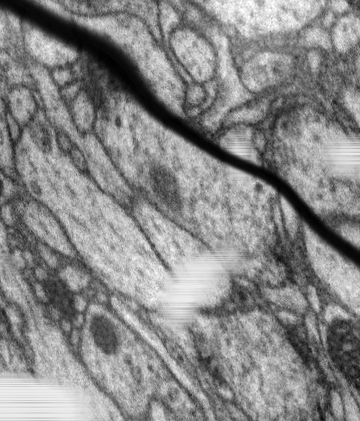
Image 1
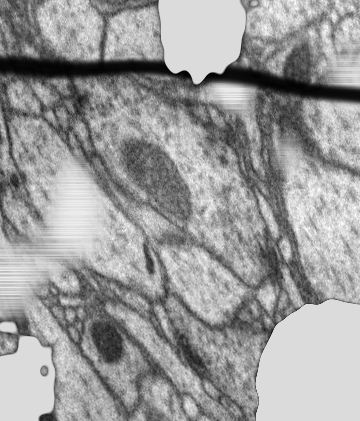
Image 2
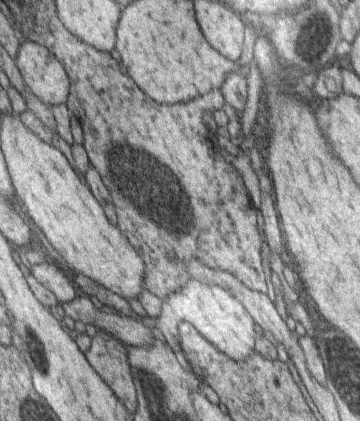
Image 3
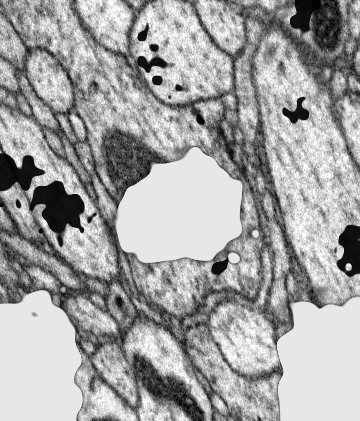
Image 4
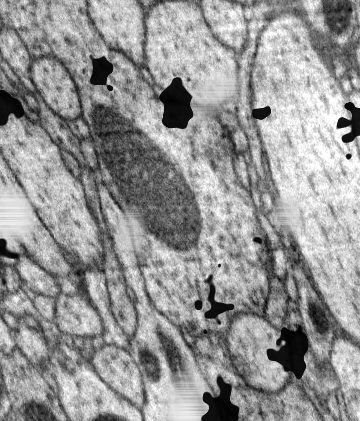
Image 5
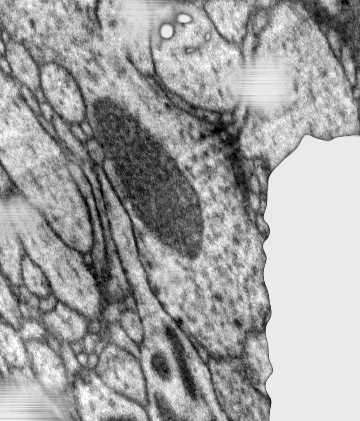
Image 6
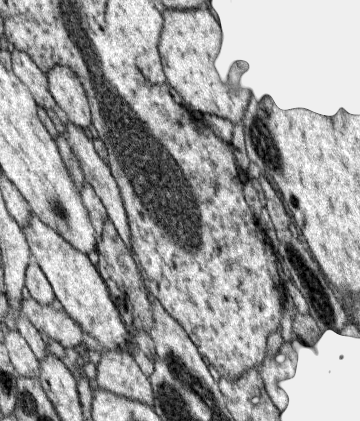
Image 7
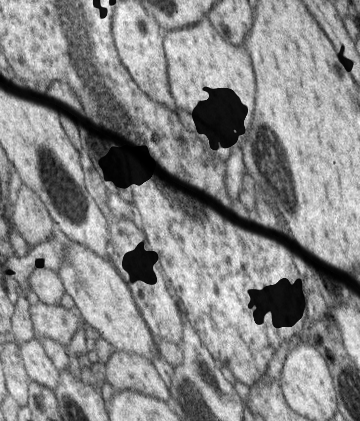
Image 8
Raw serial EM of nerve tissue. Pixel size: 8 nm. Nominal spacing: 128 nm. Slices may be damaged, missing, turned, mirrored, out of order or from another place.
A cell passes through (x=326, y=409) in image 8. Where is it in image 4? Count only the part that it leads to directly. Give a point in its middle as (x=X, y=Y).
(x=248, y=339)

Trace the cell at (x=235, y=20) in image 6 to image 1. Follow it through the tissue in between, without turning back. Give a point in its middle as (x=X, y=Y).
(x=197, y=56)

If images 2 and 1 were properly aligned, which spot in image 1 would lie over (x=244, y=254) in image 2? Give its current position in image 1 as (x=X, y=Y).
(x=250, y=257)

